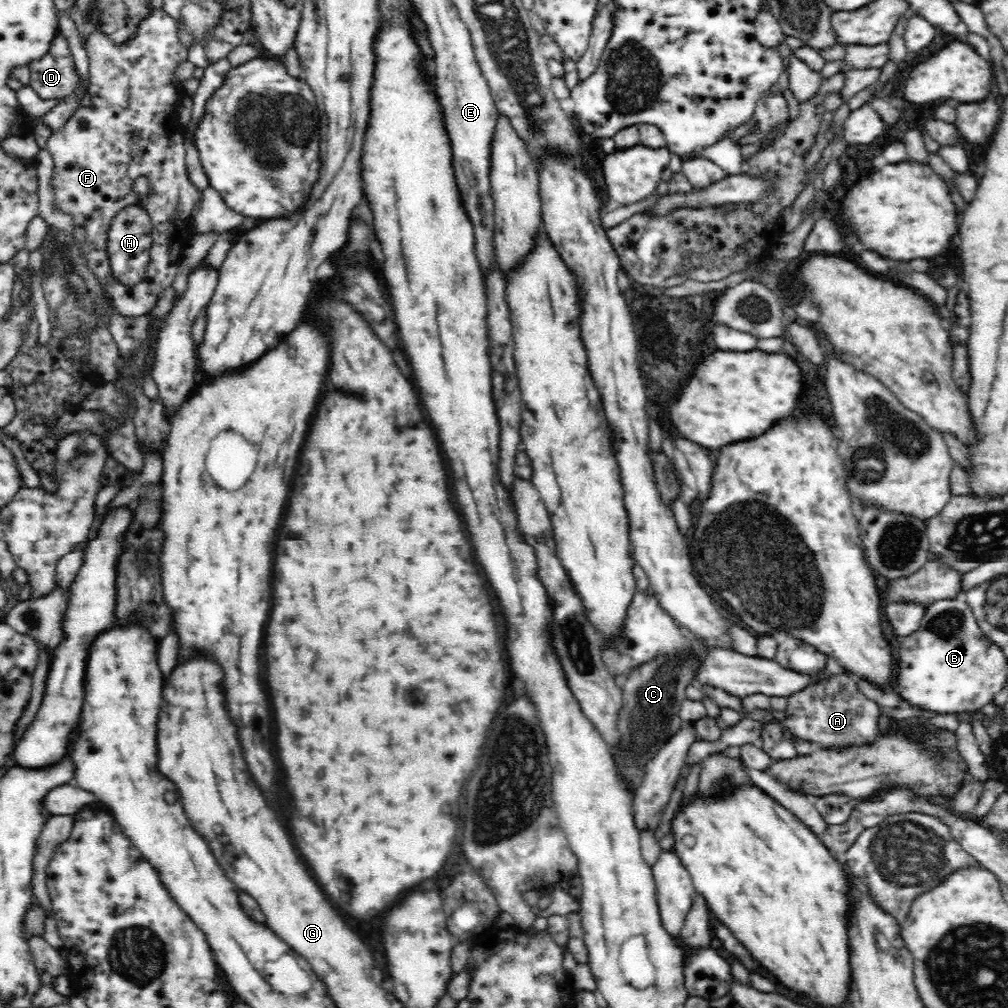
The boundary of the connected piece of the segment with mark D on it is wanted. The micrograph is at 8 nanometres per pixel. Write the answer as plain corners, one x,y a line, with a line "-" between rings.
57,36
51,41
48,52
29,66
29,86
44,100
63,100
78,87
78,74
68,42

